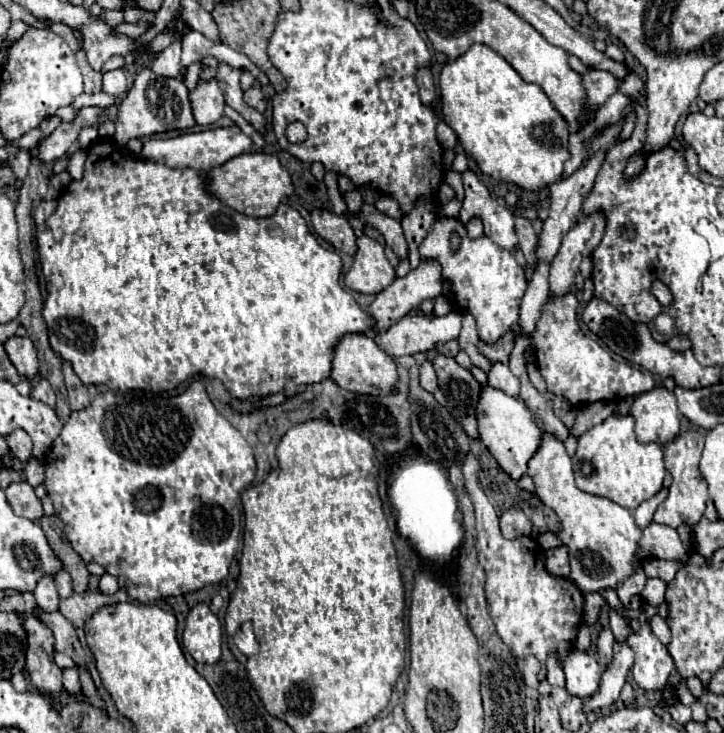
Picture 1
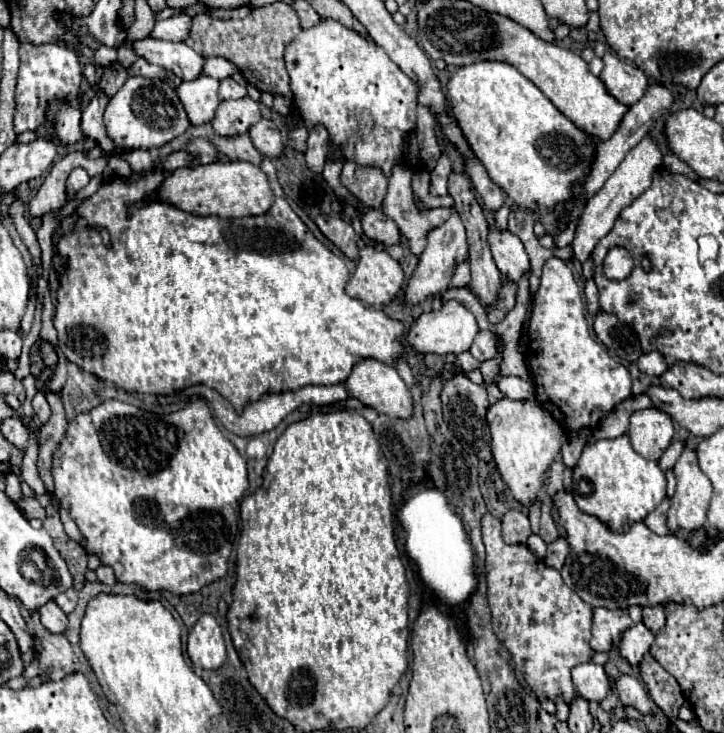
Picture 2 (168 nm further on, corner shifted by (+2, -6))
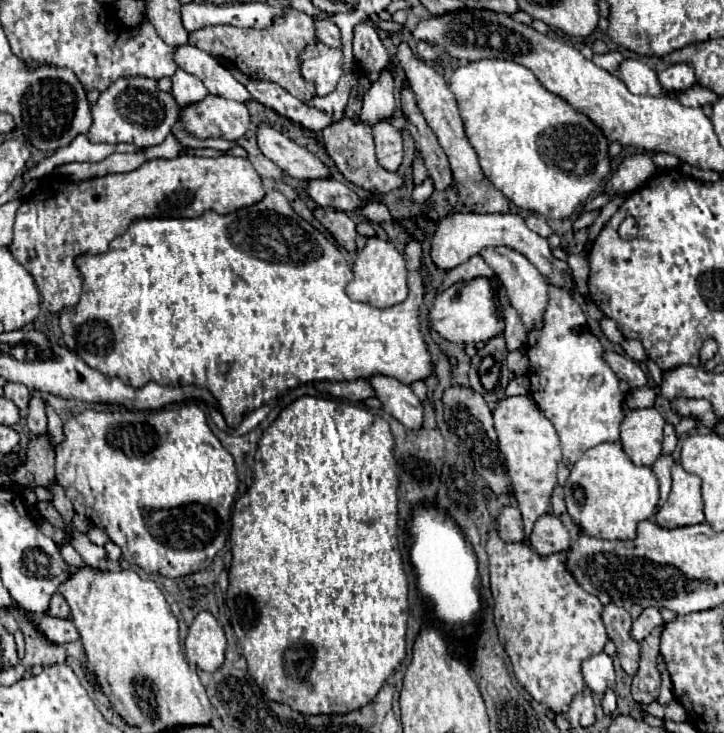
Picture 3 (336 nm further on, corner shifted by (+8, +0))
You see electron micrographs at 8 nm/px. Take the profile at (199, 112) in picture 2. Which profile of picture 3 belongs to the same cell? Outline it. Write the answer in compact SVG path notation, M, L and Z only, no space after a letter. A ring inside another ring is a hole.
M178 68L172 76L172 96L178 102L180 108L202 102L208 96L206 86L200 82L200 78L184 72L182 68Z

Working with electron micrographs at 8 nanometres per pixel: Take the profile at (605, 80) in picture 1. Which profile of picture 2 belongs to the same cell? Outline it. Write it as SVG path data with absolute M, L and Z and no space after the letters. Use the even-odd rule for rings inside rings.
M610 50L604 56L604 70L600 78L604 80L608 92L628 106L636 104L648 88L648 76L638 66L620 60Z

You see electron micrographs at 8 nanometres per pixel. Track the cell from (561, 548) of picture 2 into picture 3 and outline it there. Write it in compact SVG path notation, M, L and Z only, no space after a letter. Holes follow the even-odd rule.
M544 514L534 524L534 530L530 536L530 546L542 556L550 556L550 554L568 550L570 536L558 516Z

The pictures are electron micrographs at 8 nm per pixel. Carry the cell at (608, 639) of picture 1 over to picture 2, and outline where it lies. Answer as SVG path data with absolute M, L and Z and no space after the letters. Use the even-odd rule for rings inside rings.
M620 676L616 680L616 688L624 706L632 706L642 714L652 714L652 700L648 698L640 680L632 676Z

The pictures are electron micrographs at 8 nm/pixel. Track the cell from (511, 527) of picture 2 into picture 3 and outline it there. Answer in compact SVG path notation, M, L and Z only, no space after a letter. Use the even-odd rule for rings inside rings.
M506 506L498 516L498 534L504 542L520 542L524 538L524 526L520 510L514 506Z

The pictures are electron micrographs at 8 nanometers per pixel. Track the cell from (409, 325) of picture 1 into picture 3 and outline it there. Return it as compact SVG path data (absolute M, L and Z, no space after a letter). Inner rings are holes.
M486 278L456 282L454 286L438 294L428 312L428 322L448 342L462 344L486 342L504 330L504 322L498 318L498 302L492 294L492 282Z

